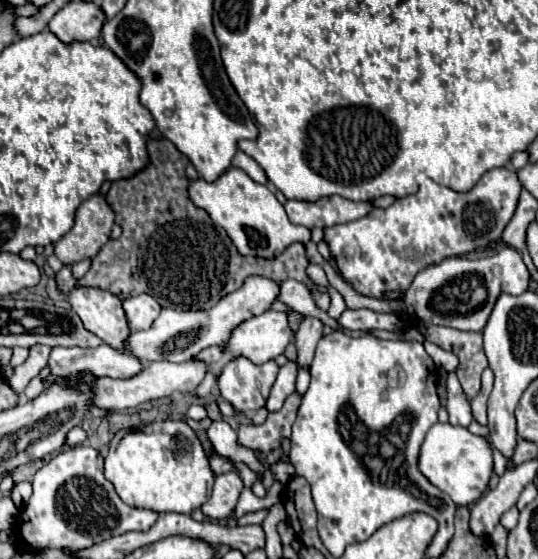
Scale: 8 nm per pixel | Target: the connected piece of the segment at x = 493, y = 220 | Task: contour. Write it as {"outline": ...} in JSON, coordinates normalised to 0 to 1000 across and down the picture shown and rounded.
{"outline":[[[918,301],[903,308],[888,322],[888,329],[862,347],[844,343],[829,333],[818,333],[803,322],[792,322],[788,329],[781,329],[773,347],[736,358],[725,372],[714,372],[714,376],[695,372],[691,379],[684,379],[680,386],[658,397],[602,408],[602,433],[610,436],[610,447],[617,462],[625,465],[628,490],[665,526],[714,533],[721,522],[755,522],[755,515],[766,508],[766,497],[773,494],[781,479],[788,479],[788,472],[810,472],[833,458],[862,458],[914,433],[926,433],[959,376],[967,336],[970,329],[959,308],[944,301]]]}

